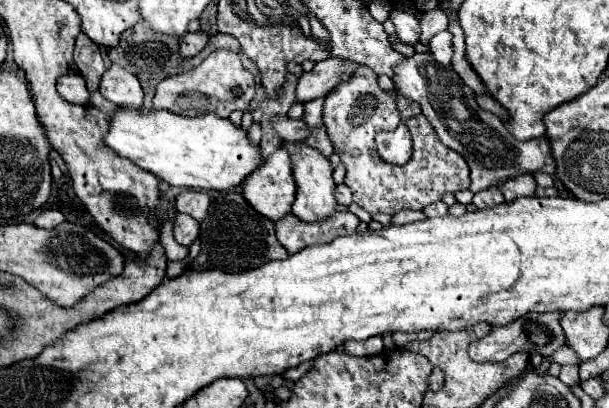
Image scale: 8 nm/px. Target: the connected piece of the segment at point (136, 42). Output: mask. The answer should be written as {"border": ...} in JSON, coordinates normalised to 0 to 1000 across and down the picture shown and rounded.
{"border":[[[228,54],[222,59],[222,69],[212,69],[212,78],[202,78],[199,103],[192,118],[179,118],[176,123],[179,142],[186,157],[195,157],[199,167],[205,167],[209,176],[222,181],[235,211],[238,225],[238,245],[235,245],[235,265],[248,270],[248,245],[255,235],[255,216],[264,196],[271,196],[274,186],[284,181],[297,181],[304,167],[304,142],[294,127],[294,93],[281,88],[281,83],[264,83],[255,78],[241,54]]]}

